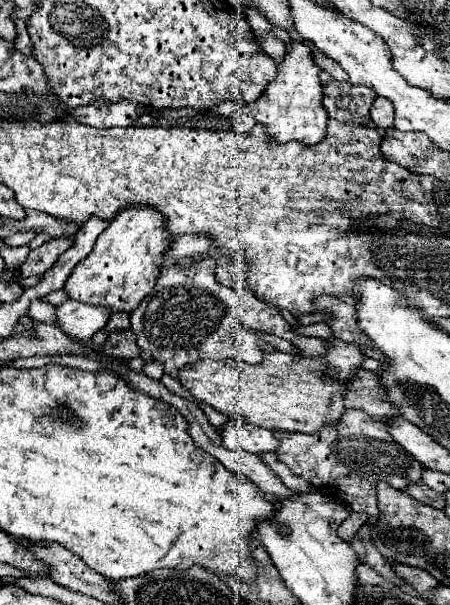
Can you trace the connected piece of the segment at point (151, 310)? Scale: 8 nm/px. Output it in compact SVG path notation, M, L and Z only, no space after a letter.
M215 258L201 260L189 268L177 264L161 264L155 288L147 294L131 314L131 330L137 336L137 346L151 352L163 362L163 372L179 378L179 370L197 364L199 360L241 360L247 364L263 362L265 354L275 348L259 334L271 334L291 342L303 356L325 356L327 346L321 338L299 336L273 306L257 302L249 292L237 292L223 286L215 278Z

